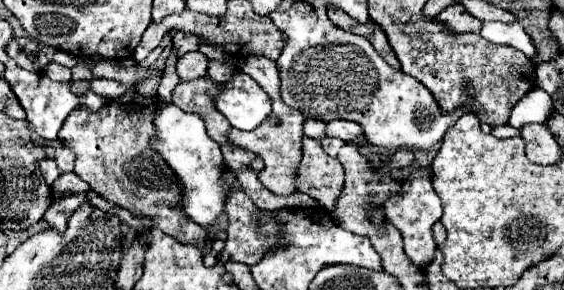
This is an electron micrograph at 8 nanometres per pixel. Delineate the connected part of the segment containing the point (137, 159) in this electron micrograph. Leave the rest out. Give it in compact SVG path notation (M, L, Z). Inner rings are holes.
M110 62L96 64L92 68L94 78L118 80L126 86L126 92L118 98L112 98L112 106L102 106L98 112L90 112L88 108L72 110L58 134L58 140L66 148L58 146L54 160L60 172L72 172L74 168L74 174L88 182L90 188L104 196L108 202L130 210L136 218L148 218L154 228L160 228L164 234L174 236L178 242L196 246L200 252L204 252L210 238L208 232L190 220L182 208L184 184L172 172L172 168L164 164L162 156L152 152L152 124L156 118L156 104L160 104L160 100L156 96L142 96L136 90L142 80L160 74L162 70L150 70L138 64L130 68L120 68Z

